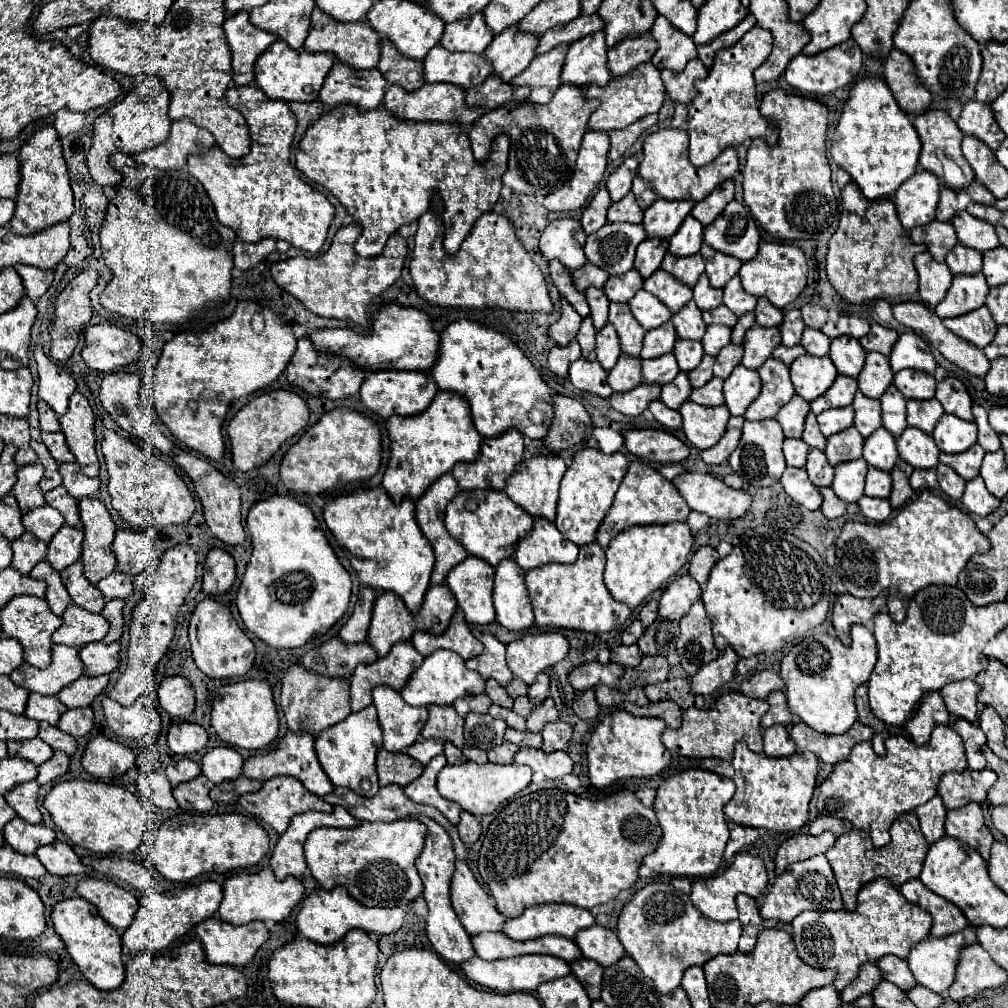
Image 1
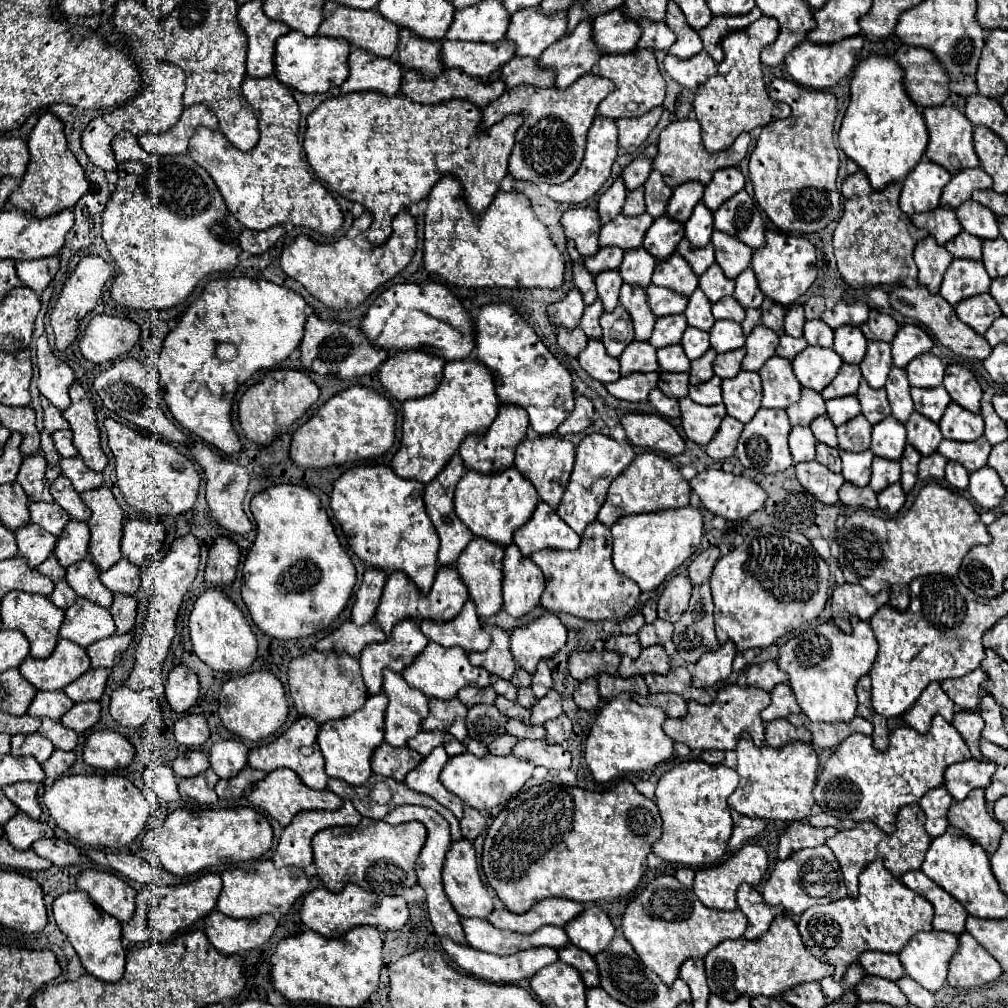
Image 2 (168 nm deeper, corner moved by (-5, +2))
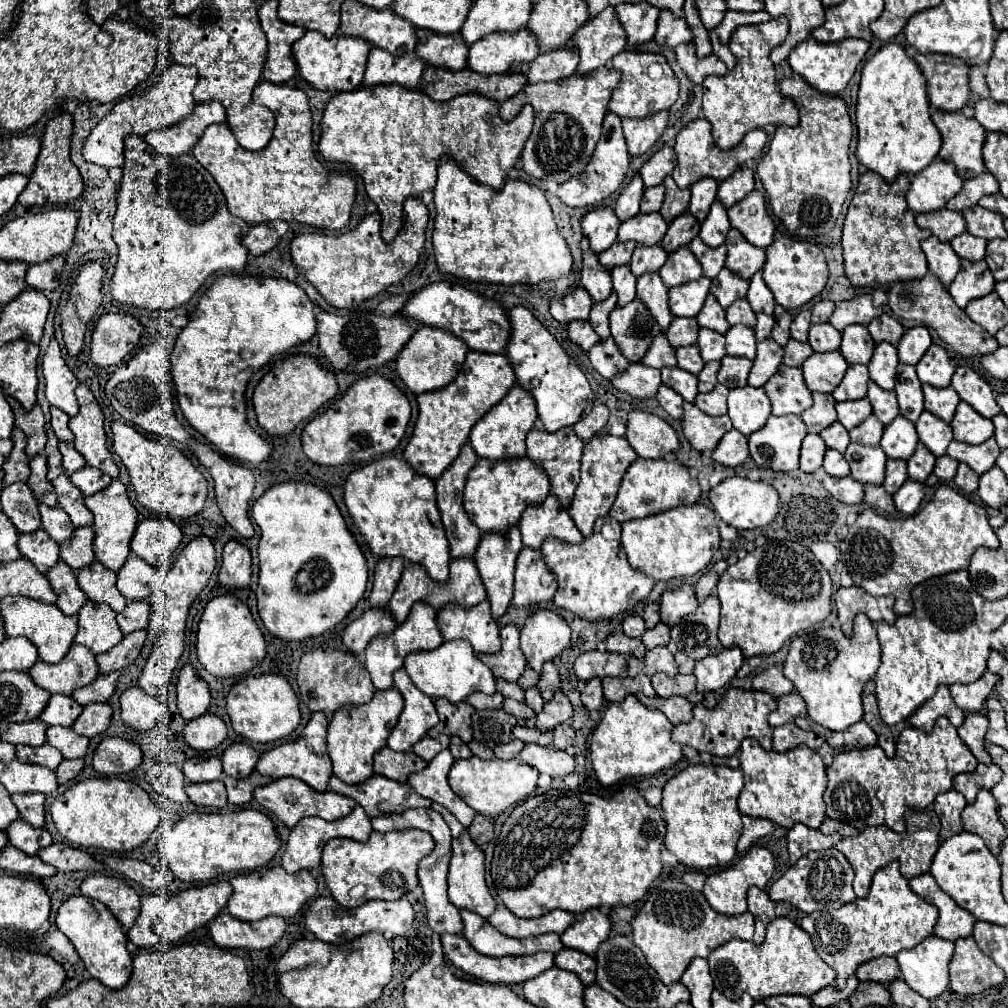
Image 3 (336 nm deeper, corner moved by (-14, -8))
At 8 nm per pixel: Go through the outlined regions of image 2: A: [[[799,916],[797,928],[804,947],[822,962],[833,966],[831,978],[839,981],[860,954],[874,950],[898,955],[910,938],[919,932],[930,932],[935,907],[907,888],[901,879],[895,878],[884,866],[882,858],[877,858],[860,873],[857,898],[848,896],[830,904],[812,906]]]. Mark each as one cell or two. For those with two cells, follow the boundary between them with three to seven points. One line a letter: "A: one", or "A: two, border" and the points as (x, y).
A: one

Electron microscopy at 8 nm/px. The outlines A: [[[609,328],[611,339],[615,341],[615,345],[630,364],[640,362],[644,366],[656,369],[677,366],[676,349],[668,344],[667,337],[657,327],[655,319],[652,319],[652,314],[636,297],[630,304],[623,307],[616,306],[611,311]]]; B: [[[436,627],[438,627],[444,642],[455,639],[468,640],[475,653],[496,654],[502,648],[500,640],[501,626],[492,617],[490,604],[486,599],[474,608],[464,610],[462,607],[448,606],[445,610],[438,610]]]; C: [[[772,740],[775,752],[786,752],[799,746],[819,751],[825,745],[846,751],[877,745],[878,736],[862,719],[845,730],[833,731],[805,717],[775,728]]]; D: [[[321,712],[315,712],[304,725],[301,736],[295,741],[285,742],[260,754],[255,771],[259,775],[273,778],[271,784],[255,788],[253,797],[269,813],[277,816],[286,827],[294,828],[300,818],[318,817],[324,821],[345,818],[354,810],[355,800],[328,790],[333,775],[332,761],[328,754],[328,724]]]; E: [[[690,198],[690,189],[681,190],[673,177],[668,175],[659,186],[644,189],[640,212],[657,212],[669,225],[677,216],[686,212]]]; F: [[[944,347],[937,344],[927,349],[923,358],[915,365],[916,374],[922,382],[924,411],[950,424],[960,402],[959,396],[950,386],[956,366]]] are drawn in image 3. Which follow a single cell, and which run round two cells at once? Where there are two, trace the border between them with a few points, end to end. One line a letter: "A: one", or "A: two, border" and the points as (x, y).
A: two, border (661, 333), (657, 334), (650, 341), (640, 361)
B: one
C: two, border (793, 722), (802, 729), (814, 731), (824, 740), (825, 744)
D: two, border (274, 779), (291, 776), (301, 779), (317, 791), (327, 790)
E: two, border (663, 184), (663, 198), (658, 212)
F: two, border (922, 384), (928, 383), (935, 387), (949, 386)

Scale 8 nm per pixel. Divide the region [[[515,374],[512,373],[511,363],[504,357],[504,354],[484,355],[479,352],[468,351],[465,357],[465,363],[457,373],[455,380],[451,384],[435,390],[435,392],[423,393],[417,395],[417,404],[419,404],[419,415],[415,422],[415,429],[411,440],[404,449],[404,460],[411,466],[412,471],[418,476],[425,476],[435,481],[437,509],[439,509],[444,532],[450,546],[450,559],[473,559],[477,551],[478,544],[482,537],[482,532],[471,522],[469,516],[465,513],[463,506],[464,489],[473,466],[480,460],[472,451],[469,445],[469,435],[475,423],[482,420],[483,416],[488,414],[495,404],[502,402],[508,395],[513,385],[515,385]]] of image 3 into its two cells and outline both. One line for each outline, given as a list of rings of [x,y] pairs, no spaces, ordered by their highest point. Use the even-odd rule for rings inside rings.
[[[468,351],[465,363],[451,384],[435,392],[417,395],[419,415],[411,440],[404,449],[404,460],[418,476],[437,481],[458,459],[468,443],[475,423],[482,420],[495,404],[502,402],[515,385],[515,374],[504,354],[484,355]]]
[[[466,443],[461,453],[459,453],[458,459],[455,459],[454,464],[435,481],[437,509],[439,509],[444,532],[446,533],[447,541],[450,546],[451,560],[473,559],[473,555],[477,551],[478,544],[482,537],[482,532],[471,522],[463,506],[467,477],[478,460],[480,459],[475,455],[475,451],[472,451],[471,445]]]

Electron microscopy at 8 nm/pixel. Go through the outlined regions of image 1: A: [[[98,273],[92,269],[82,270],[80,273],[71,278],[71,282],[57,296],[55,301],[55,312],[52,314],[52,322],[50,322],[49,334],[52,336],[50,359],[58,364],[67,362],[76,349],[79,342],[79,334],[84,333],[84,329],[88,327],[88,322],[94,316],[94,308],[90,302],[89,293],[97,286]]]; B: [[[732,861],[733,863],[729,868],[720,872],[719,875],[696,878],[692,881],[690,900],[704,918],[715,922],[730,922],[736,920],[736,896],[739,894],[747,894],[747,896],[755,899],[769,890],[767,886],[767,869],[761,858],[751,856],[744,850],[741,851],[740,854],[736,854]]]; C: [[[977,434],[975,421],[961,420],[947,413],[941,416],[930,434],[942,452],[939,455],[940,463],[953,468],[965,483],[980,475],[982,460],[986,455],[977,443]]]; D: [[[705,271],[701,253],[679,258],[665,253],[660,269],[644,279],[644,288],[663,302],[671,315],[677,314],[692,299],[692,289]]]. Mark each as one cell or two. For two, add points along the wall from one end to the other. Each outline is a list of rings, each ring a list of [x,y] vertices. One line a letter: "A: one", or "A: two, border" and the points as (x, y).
A: one
B: one
C: two, border (976, 443), (958, 453), (942, 453)
D: two, border (659, 269), (668, 272), (691, 289)

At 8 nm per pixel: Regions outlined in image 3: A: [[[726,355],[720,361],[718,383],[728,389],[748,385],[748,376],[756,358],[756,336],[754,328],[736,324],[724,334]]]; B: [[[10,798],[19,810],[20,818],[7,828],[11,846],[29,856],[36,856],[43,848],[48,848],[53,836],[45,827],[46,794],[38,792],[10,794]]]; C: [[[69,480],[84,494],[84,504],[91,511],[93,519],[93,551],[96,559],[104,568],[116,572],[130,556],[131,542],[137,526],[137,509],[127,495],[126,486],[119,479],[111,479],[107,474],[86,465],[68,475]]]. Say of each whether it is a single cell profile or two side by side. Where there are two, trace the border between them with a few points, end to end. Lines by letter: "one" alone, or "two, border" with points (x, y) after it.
A: two, border (725, 355), (747, 357), (753, 361)
B: two, border (20, 818), (35, 827), (44, 827)
C: two, border (112, 479), (101, 491), (84, 496)

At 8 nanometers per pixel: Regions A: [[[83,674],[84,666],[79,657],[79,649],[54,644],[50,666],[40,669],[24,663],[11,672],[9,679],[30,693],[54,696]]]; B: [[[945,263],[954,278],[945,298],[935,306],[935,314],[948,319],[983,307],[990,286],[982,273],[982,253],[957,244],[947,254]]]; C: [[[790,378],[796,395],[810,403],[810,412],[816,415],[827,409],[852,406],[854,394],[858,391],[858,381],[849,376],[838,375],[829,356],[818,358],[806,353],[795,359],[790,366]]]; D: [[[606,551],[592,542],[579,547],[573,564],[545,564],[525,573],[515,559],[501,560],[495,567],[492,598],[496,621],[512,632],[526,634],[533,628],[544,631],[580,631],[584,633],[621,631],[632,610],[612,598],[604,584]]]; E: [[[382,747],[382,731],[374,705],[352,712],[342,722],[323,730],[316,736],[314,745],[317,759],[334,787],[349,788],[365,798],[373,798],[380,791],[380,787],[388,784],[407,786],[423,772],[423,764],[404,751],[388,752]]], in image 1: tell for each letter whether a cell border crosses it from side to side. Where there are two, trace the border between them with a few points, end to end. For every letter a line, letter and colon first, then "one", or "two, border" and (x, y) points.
A: one
B: two, border (981, 272), (978, 271), (973, 275), (956, 275), (954, 277)
C: two, border (838, 375), (828, 389), (810, 403)
D: two, border (526, 573), (524, 580), (528, 599), (533, 610), (533, 624), (535, 627)
E: two, border (381, 747), (375, 754), (375, 770), (377, 782), (380, 786)

